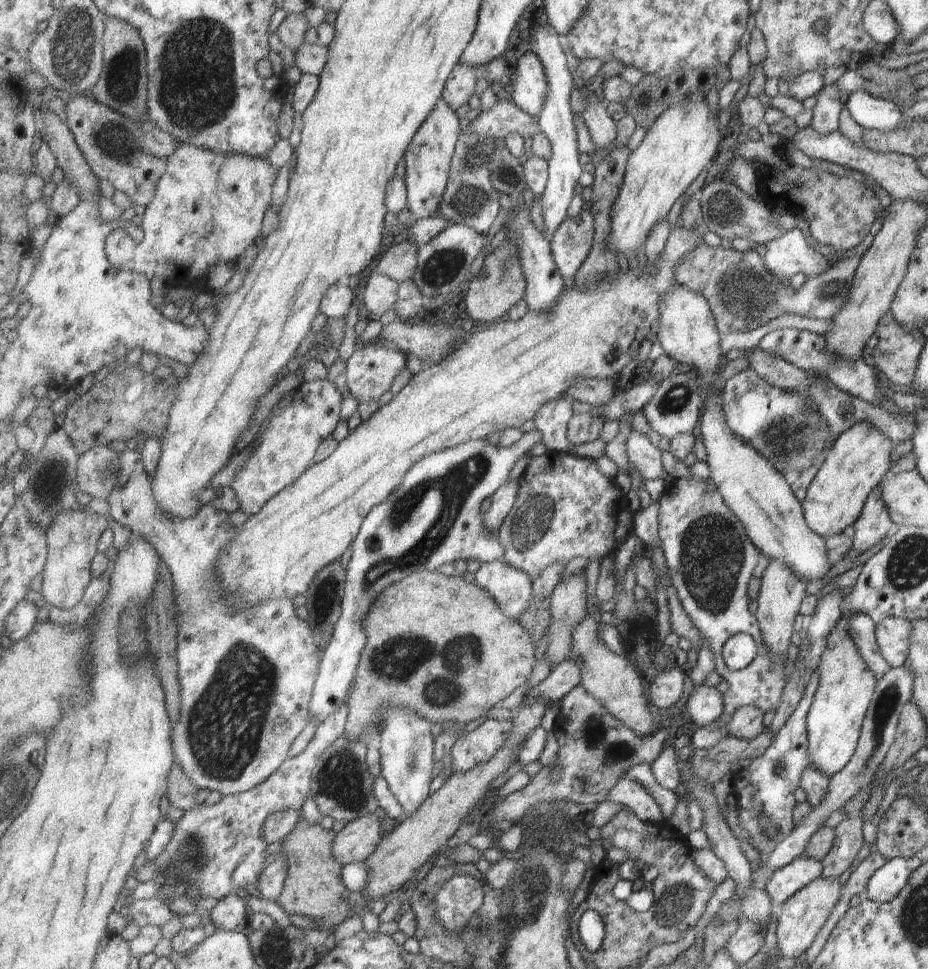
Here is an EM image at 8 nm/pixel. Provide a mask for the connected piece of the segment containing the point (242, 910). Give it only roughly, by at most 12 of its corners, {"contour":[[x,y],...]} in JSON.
{"contour":[[241,894],[211,910],[218,930],[247,929],[250,914]]}

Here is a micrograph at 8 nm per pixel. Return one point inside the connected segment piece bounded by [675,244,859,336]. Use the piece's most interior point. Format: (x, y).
(742, 293)

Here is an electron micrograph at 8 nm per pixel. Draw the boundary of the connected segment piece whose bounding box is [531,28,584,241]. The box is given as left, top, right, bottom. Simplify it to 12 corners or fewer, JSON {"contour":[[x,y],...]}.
{"contour":[[549,28],[531,34],[549,96],[538,116],[553,144],[543,194],[549,241],[584,166],[579,162],[571,92],[572,57]]}

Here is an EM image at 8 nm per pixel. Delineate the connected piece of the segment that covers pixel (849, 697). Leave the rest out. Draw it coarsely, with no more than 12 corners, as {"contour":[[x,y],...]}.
{"contour":[[835,627],[806,714],[810,766],[853,755],[876,682]]}

